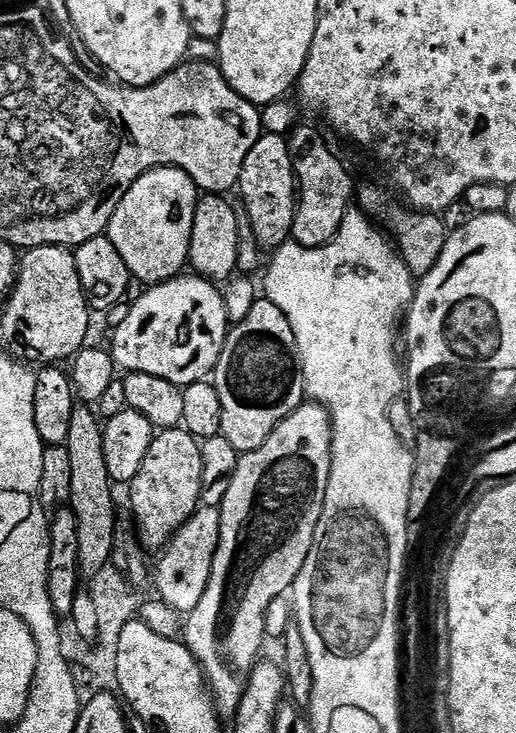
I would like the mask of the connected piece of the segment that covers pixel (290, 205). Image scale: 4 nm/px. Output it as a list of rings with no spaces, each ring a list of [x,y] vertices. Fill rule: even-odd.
[[[264,134],[255,143],[250,154],[246,155],[242,166],[238,193],[244,198],[244,206],[248,210],[246,224],[260,240],[271,246],[289,243],[293,239],[292,227],[298,201],[298,183],[295,162],[288,149],[288,141],[284,136]]]

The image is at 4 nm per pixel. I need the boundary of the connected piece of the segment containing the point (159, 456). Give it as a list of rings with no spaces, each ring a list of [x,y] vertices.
[[[183,426],[157,431],[142,462],[142,470],[138,470],[130,485],[132,512],[136,515],[139,539],[143,545],[147,549],[163,549],[184,527],[184,523],[196,515],[202,504],[204,489],[204,449],[201,441],[191,436]]]

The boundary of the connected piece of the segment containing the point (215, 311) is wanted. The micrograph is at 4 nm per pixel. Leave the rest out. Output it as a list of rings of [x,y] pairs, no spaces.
[[[181,274],[144,290],[117,326],[110,351],[121,369],[154,374],[171,384],[187,386],[208,380],[215,373],[229,331],[223,291],[199,274]]]

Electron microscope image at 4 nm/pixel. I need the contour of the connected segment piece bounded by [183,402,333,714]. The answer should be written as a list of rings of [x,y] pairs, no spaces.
[[[317,402],[301,404],[294,414],[287,416],[276,427],[266,442],[262,442],[262,446],[258,446],[258,450],[243,453],[239,457],[224,499],[219,501],[220,549],[216,552],[210,582],[198,606],[187,613],[188,629],[183,639],[200,661],[221,713],[232,714],[239,708],[244,689],[248,687],[248,679],[261,659],[270,602],[291,589],[310,554],[330,482],[332,438],[332,415],[329,409]]]

